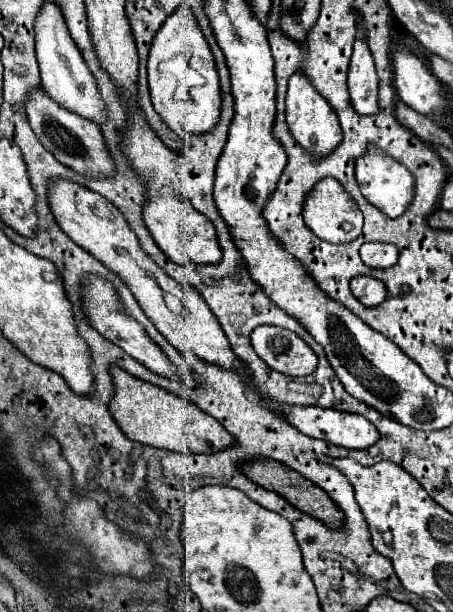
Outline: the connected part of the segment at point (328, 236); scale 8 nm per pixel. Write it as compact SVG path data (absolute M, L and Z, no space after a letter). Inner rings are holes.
M327 176L323 178L311 196L307 196L305 204L303 204L303 220L305 224L325 242L331 242L331 244L345 244L345 242L351 242L355 240L357 236L361 236L361 228L363 228L363 216L361 216L361 210L357 208L357 204L349 198L349 194L343 190L343 186ZM343 222L351 222L351 232L345 232L341 226Z

